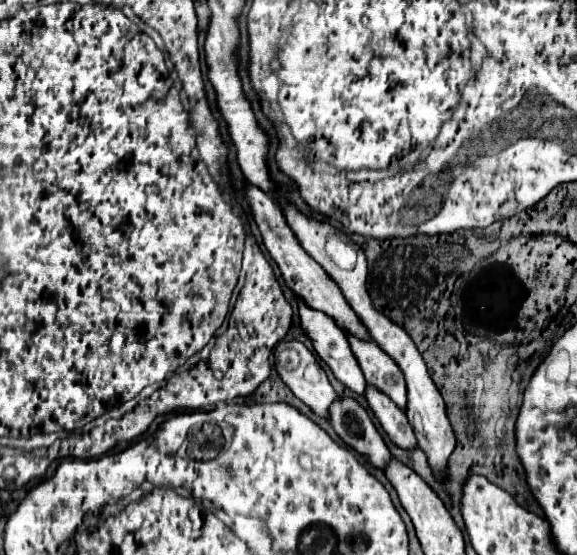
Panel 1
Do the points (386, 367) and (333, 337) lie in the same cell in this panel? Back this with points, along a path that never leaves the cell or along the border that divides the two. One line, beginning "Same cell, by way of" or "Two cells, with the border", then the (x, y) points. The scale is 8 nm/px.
Two cells, with the border (346, 333), (352, 352), (354, 353), (354, 356), (356, 357), (356, 360), (358, 361), (358, 364), (360, 365), (362, 372), (364, 373), (367, 384)

